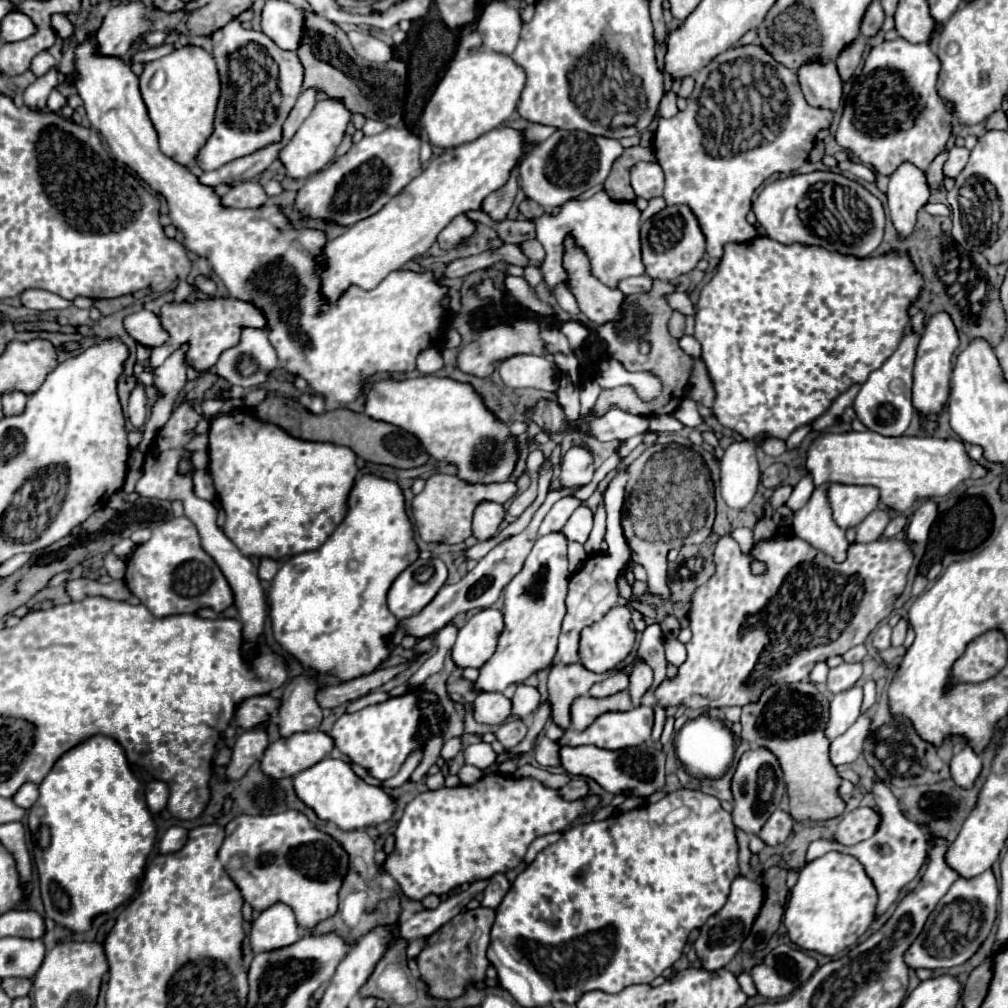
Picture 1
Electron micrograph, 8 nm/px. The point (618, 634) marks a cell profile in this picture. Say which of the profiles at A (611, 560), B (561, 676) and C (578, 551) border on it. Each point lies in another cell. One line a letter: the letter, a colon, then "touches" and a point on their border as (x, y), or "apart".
A: touches (592, 624)
B: touches (593, 671)
C: apart

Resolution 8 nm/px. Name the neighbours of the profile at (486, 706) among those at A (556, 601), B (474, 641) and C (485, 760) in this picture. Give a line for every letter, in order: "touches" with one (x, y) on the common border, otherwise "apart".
A: touches (489, 691)
B: apart
C: apart

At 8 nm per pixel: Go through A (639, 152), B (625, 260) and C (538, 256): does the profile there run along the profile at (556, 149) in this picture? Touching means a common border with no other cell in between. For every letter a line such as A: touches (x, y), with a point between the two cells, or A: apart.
A: touches (611, 166)
B: touches (568, 200)
C: apart

